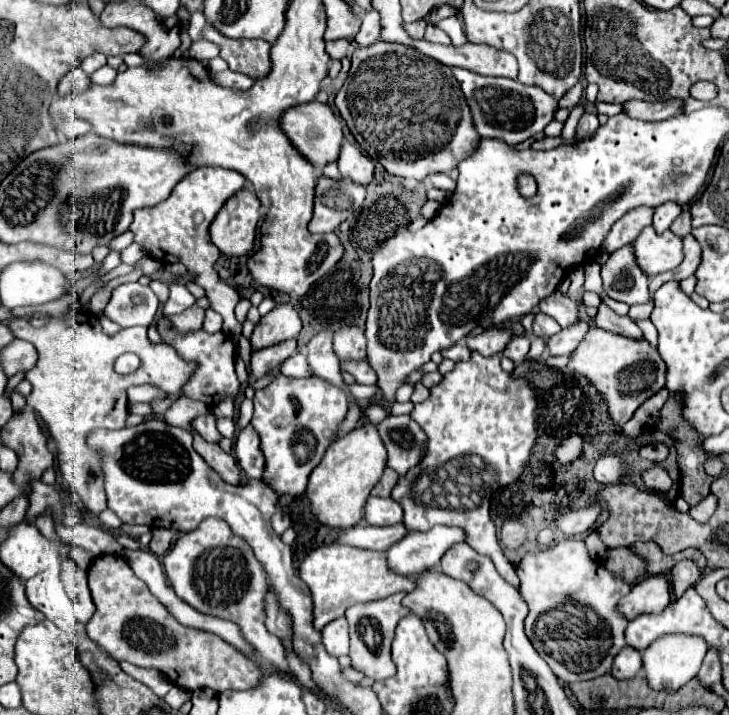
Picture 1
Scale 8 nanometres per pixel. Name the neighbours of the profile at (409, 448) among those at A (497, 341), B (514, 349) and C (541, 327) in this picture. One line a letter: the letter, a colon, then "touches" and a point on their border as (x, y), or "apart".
A: apart
B: apart
C: apart

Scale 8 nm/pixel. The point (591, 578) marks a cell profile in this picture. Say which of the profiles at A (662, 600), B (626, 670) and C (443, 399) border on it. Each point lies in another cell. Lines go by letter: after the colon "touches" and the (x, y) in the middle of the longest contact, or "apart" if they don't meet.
A: touches (617, 603)
B: touches (615, 656)
C: touches (517, 575)

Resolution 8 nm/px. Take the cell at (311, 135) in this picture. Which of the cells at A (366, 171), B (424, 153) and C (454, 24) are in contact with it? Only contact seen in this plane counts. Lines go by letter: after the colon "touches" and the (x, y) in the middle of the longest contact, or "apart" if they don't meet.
A: touches (338, 151)
B: touches (340, 117)
C: apart

